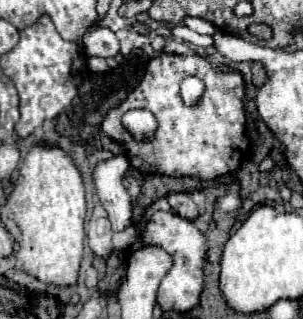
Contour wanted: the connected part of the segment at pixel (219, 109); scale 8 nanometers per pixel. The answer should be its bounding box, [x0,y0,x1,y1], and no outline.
[102,52,252,180]

